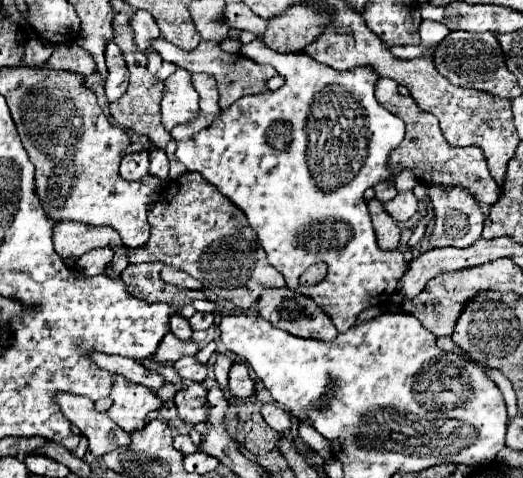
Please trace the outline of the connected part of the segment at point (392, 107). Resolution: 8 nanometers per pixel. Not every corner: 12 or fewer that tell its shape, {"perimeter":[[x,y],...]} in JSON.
{"perimeter":[[376,81],[376,99],[406,123],[392,171],[460,185],[482,203],[500,195],[478,145],[452,147],[434,115]]}

